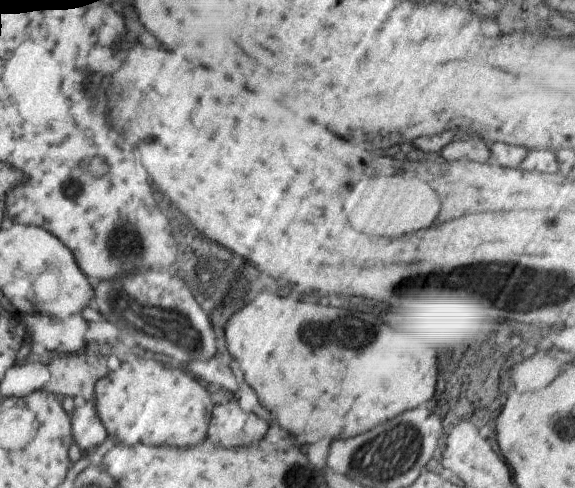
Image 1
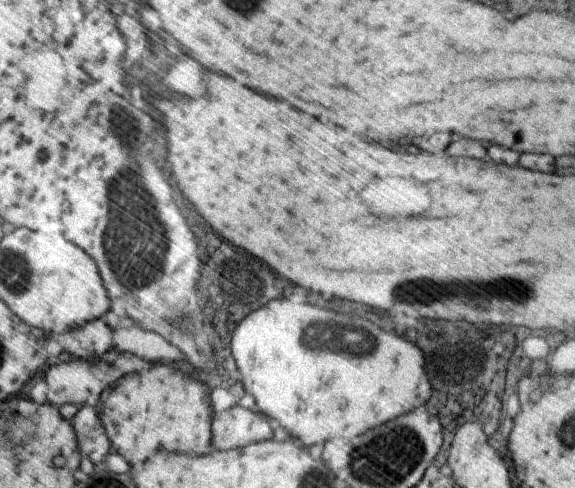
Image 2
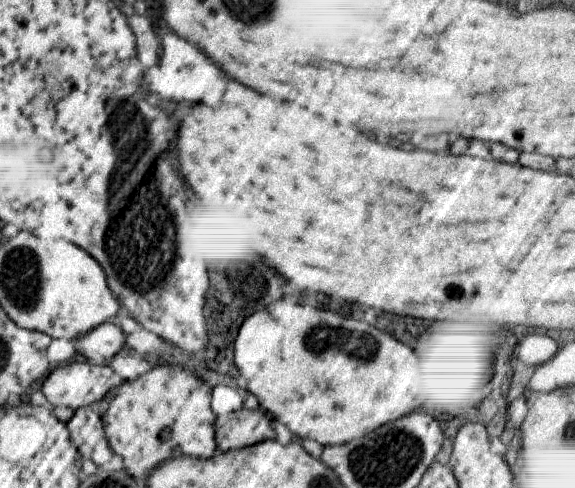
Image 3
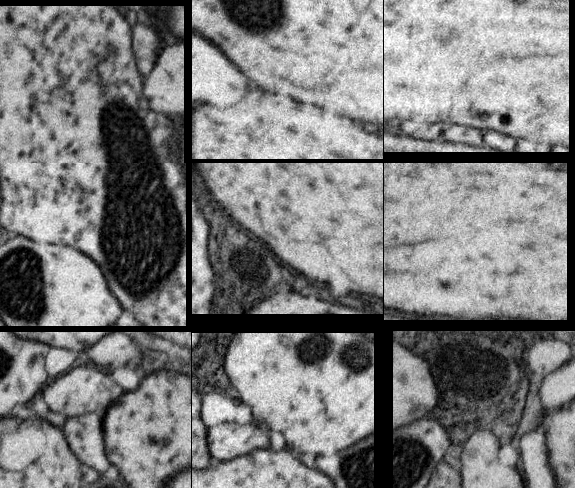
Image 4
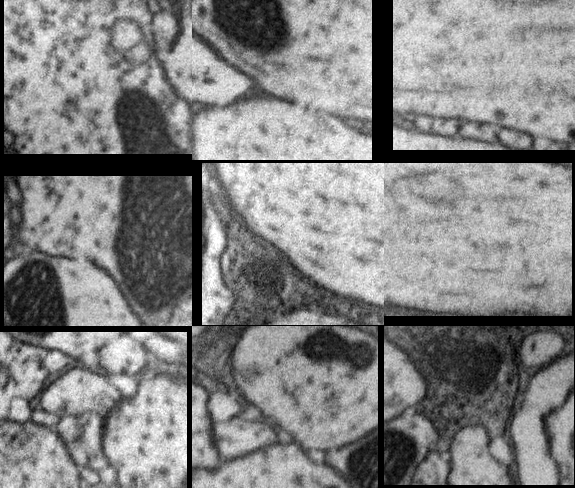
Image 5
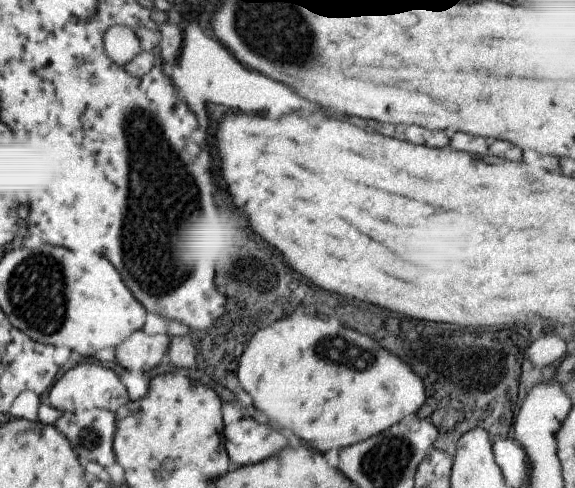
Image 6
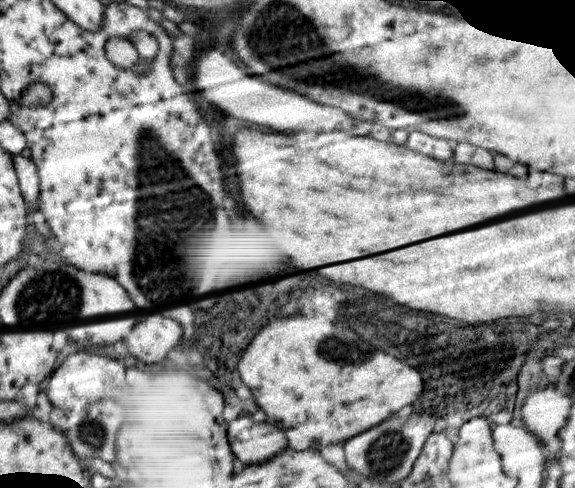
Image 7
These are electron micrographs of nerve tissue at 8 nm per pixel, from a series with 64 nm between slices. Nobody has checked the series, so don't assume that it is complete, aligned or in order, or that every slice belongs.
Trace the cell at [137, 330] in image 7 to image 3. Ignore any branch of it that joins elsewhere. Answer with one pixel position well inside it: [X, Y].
[108, 341]

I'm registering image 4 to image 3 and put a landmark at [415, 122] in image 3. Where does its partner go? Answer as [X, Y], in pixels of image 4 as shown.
[408, 111]

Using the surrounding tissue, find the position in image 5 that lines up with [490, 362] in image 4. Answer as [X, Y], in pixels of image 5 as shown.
[480, 354]

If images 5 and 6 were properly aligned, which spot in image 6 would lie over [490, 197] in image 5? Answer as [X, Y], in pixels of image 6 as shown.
[493, 207]

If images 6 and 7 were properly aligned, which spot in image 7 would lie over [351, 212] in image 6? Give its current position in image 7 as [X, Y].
[352, 218]

